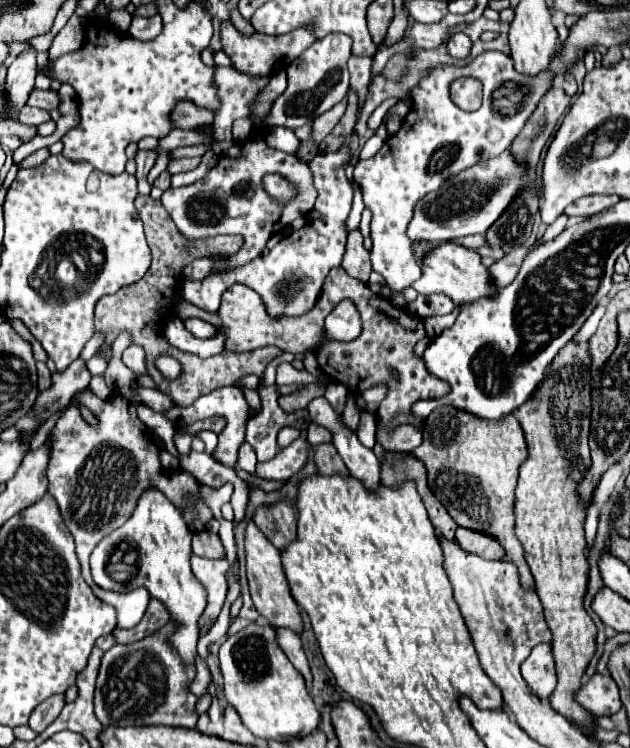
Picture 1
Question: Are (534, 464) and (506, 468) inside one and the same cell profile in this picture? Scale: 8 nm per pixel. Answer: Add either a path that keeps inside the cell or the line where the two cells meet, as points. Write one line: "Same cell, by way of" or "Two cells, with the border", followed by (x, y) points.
Two cells, with the border (513, 414), (523, 428), (528, 449), (527, 458), (518, 470), (514, 508), (516, 517), (514, 532), (523, 546)

